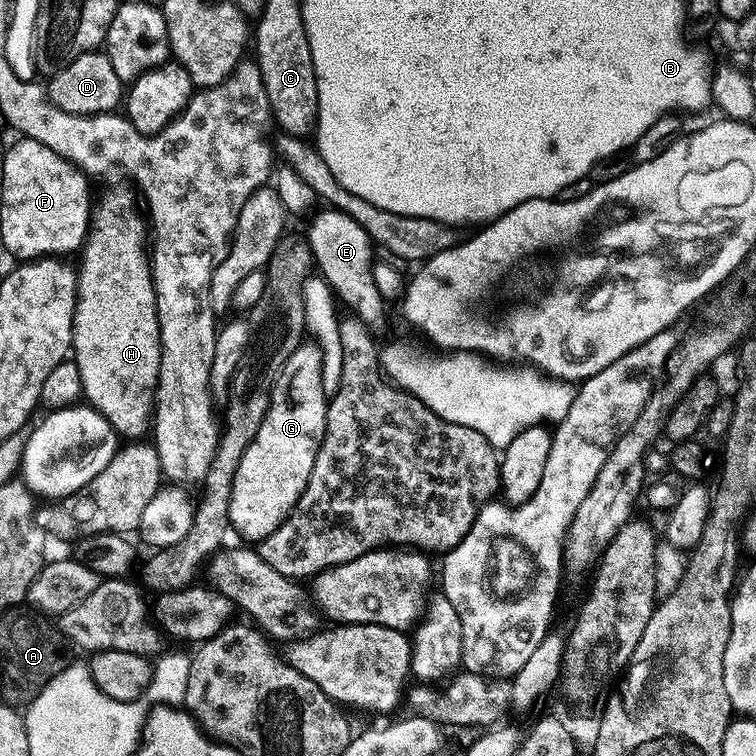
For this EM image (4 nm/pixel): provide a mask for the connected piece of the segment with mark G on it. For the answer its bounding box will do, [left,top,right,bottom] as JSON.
[228,342,329,542]

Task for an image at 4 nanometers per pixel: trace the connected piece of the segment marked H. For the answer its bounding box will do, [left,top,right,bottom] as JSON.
[71,188,160,442]

